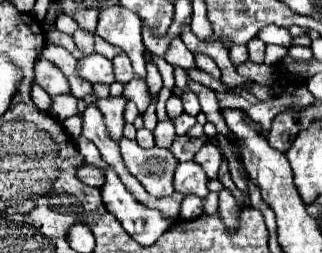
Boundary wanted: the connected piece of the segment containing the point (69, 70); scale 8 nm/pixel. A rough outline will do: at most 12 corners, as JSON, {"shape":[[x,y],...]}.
{"shape":[[48,44],[42,56],[64,72],[70,84],[82,84],[76,76],[76,58],[60,46]]}

